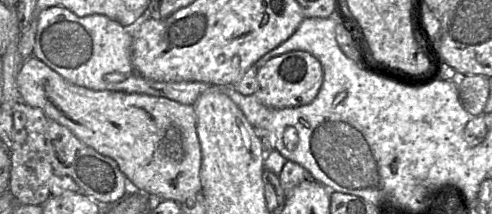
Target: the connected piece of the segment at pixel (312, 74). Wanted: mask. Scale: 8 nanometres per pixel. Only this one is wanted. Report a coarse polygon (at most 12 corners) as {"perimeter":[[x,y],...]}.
{"perimeter":[[306,51],[271,58],[254,97],[274,109],[307,105],[323,82]]}

